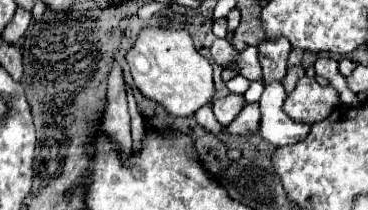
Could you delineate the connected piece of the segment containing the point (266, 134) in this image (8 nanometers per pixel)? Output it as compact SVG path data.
M267 85L259 101L261 105L259 135L263 141L275 147L297 143L305 139L305 133L309 133L309 125L291 121L291 117L283 111L283 99L279 97L283 97L281 85Z

